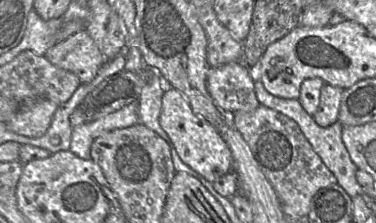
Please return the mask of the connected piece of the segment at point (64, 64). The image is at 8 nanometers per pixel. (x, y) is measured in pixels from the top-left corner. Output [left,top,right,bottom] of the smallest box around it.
[43,28,106,84]

